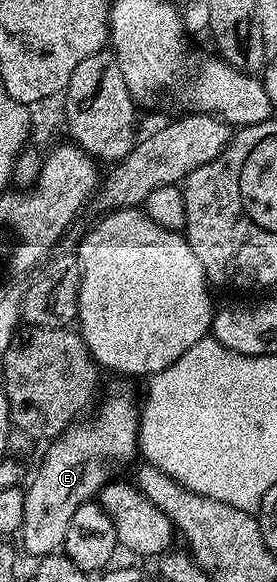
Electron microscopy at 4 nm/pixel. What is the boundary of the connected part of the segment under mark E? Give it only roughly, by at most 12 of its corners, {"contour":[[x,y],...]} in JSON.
{"contour":[[105,394],[26,483],[24,555],[56,553],[73,512],[139,454],[140,399]]}

